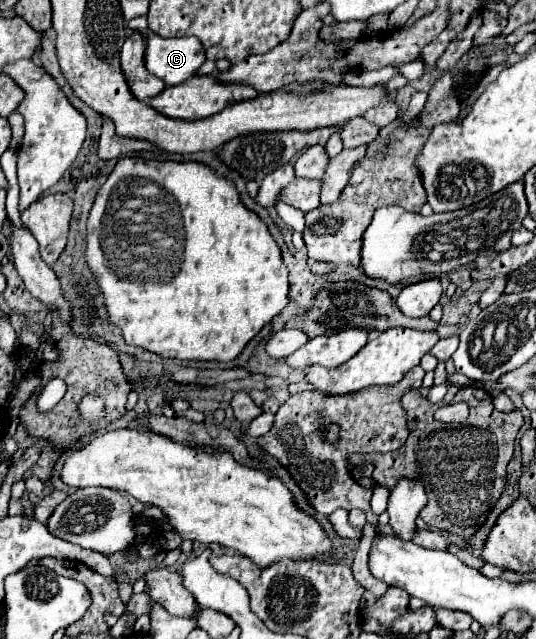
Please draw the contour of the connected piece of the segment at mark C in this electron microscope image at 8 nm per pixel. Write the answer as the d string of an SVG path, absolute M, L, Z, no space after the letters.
M146 30L148 46L144 52L144 62L150 74L164 80L166 86L176 86L192 78L198 68L206 62L204 48L200 40L188 38L160 38L158 34Z

